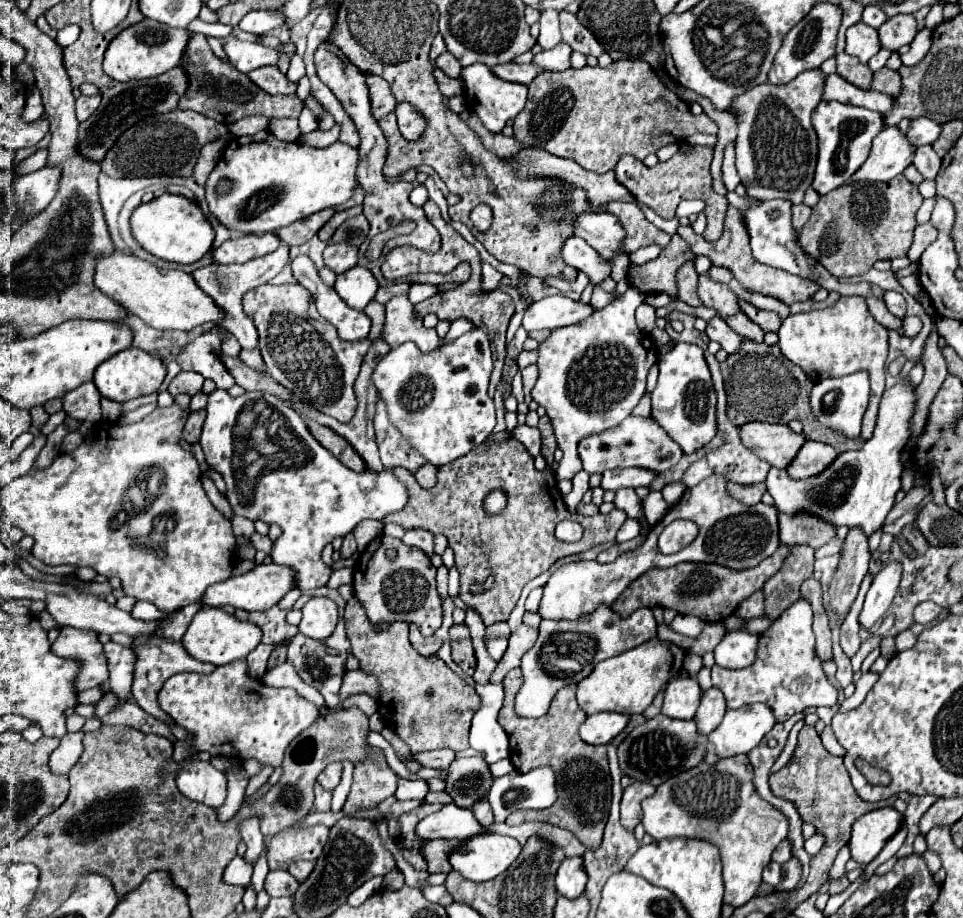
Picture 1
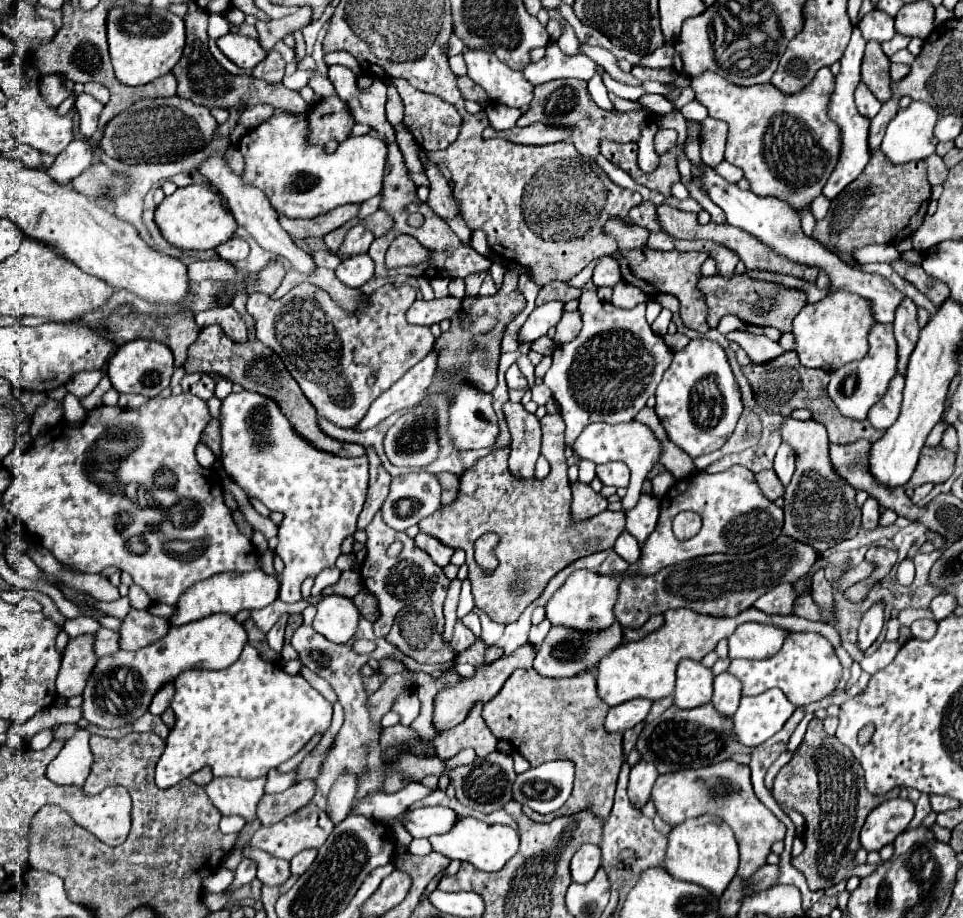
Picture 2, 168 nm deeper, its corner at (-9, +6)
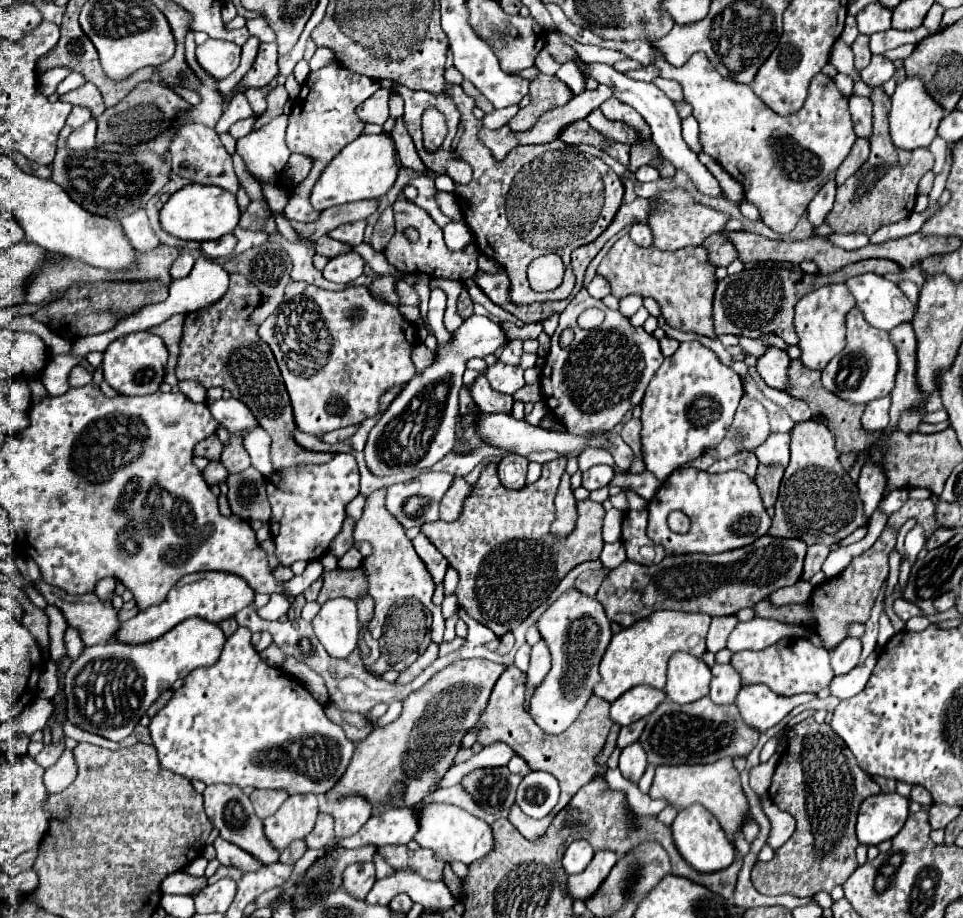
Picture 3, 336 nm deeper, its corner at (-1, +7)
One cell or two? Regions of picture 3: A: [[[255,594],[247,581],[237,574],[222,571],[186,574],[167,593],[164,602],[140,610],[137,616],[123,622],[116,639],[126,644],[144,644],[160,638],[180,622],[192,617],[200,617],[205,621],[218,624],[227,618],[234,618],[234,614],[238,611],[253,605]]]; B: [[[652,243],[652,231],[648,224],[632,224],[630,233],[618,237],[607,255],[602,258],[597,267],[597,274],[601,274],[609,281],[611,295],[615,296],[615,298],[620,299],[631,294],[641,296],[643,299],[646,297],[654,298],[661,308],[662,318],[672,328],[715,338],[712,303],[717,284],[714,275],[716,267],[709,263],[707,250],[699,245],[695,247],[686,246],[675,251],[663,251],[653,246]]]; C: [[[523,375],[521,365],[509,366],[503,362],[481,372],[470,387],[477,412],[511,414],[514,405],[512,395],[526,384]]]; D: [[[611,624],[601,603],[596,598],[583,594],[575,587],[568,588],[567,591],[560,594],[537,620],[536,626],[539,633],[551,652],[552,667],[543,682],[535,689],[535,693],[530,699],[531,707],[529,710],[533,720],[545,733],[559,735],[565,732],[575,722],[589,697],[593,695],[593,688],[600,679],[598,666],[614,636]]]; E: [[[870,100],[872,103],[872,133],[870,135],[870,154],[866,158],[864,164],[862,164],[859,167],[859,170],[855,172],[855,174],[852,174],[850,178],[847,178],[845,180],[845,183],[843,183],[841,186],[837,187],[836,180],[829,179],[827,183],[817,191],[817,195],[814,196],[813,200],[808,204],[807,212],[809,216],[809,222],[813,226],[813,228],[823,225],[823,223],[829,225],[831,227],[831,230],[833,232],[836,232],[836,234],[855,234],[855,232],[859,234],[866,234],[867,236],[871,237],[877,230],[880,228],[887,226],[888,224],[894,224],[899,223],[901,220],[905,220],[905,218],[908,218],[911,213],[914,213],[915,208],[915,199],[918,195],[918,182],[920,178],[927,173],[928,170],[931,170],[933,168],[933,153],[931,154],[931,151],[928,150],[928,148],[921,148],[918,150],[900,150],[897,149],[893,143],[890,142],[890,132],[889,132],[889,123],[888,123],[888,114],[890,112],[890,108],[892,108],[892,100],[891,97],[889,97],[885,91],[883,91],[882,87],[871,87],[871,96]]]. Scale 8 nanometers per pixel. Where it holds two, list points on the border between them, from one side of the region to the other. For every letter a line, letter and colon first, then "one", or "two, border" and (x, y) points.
A: one
B: two, border (629, 234), (638, 245), (652, 245)
C: two, border (484, 372), (486, 380), (492, 387), (511, 395)
D: one
E: two, border (838, 187), (835, 191), (832, 208), (824, 217), (824, 222)

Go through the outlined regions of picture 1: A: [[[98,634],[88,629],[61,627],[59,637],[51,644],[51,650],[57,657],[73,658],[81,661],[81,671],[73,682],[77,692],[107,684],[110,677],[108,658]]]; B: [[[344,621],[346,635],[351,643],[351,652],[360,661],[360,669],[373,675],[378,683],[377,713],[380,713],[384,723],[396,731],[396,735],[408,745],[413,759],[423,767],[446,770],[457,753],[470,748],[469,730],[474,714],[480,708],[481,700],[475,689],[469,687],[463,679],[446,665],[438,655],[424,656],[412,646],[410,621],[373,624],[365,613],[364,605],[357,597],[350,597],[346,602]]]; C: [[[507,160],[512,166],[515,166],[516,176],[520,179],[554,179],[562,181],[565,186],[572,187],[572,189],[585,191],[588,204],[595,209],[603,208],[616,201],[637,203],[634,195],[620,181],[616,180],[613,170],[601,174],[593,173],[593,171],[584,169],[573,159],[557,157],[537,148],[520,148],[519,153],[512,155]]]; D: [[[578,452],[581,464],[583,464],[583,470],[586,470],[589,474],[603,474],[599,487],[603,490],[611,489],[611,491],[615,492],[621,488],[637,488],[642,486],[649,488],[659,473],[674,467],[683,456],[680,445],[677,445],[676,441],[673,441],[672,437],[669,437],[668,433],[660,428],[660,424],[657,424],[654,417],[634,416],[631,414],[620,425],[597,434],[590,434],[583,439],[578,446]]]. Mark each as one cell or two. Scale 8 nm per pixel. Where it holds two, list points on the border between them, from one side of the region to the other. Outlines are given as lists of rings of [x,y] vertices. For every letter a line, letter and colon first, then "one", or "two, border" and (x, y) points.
A: one
B: two, border (413, 754), (444, 747), (450, 748), (456, 754)
C: one
D: two, border (602, 473), (616, 467), (643, 467), (649, 468), (658, 474)

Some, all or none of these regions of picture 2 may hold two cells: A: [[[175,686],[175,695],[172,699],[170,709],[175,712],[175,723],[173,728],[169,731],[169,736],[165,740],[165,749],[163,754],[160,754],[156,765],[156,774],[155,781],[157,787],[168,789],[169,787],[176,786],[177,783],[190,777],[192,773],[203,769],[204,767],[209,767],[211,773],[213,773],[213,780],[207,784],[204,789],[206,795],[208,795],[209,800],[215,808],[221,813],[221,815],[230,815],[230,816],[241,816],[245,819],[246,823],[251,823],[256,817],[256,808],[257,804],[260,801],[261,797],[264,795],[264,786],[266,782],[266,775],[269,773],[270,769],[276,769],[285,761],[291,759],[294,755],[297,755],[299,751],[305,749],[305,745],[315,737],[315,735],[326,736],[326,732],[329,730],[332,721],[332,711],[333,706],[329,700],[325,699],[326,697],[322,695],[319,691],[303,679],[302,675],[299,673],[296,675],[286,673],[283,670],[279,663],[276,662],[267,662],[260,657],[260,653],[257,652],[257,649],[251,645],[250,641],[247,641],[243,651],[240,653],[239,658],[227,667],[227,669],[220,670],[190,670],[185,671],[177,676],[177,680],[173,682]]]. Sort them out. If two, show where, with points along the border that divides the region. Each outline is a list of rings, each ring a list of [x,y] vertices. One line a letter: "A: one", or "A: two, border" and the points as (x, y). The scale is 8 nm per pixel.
A: two, border (265, 777), (245, 779), (234, 776), (216, 776), (214, 778)

